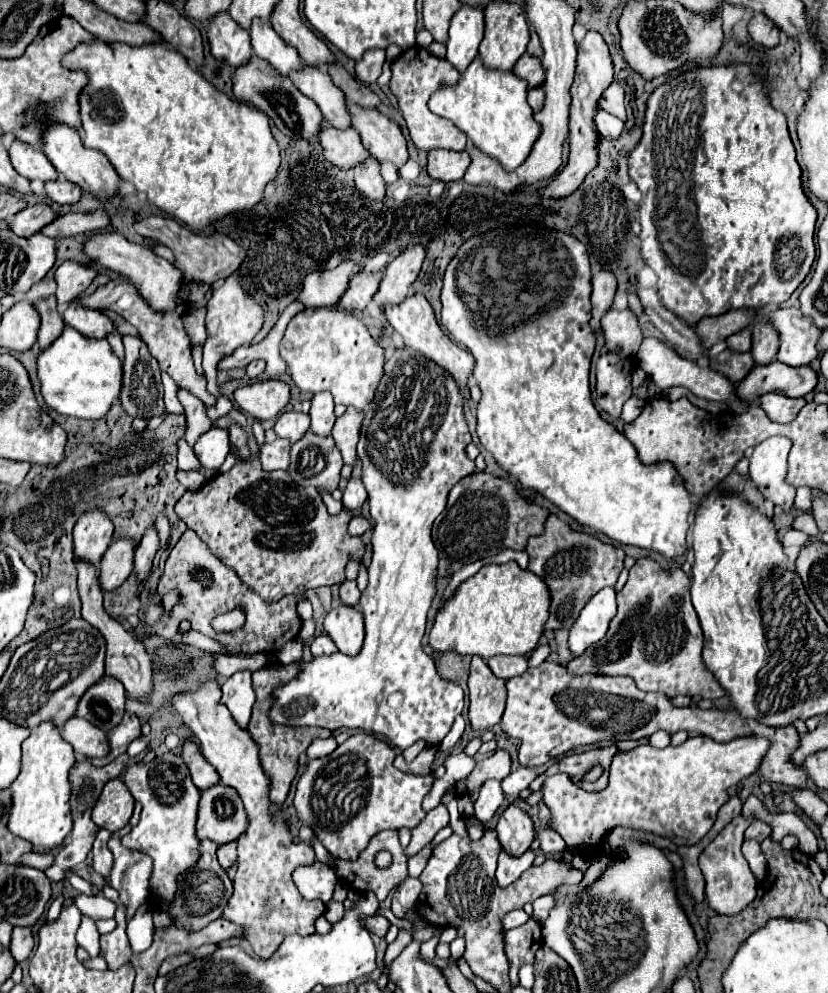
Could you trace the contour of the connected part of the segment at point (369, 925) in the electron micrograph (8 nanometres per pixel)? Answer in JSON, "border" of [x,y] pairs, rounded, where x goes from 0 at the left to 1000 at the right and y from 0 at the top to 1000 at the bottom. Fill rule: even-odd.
{"border":[[[450,921],[450,923],[441,925],[441,936],[446,936],[448,940],[453,940],[458,944],[465,944],[470,934],[472,934],[472,930],[463,921]]]}

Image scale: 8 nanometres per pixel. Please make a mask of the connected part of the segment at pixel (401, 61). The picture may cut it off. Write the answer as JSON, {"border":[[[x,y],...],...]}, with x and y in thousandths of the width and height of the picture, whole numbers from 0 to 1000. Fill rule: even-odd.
{"border":[[[504,47],[501,49],[492,49],[487,51],[472,65],[472,82],[470,82],[470,88],[475,92],[475,96],[479,98],[482,102],[482,110],[489,118],[489,124],[494,128],[494,134],[496,134],[496,140],[501,144],[504,150],[511,150],[511,152],[521,152],[521,150],[542,150],[542,152],[559,152],[562,150],[562,136],[540,120],[535,118],[528,118],[525,114],[518,112],[516,104],[521,100],[521,96],[533,90],[533,88],[547,88],[552,86],[552,80],[554,80],[554,74],[552,69],[547,69],[547,65],[542,65],[542,61],[537,59],[528,59],[523,55],[516,53],[516,49],[511,47]]]}

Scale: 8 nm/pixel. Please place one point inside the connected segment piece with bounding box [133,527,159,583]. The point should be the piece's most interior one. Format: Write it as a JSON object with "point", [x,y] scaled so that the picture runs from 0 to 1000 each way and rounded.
{"point":[174,558]}

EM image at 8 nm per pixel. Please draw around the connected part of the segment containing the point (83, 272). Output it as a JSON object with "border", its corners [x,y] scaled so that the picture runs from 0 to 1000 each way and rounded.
{"border":[[[79,263],[69,273],[66,273],[66,283],[69,283],[69,305],[81,307],[88,301],[93,301],[112,283],[117,275],[107,269],[100,269],[95,265]]]}

